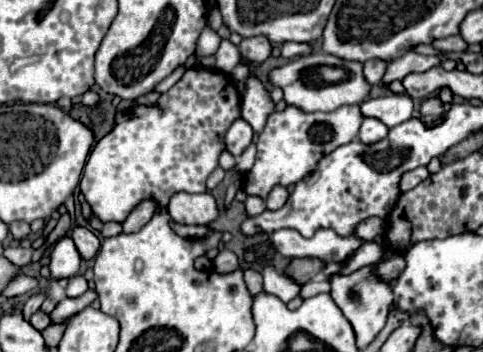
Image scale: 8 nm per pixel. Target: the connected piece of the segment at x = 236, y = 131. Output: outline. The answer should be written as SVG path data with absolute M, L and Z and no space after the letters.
M239 118L227 130L227 136L225 136L227 150L237 158L251 144L251 138L253 138L253 128L243 118Z

